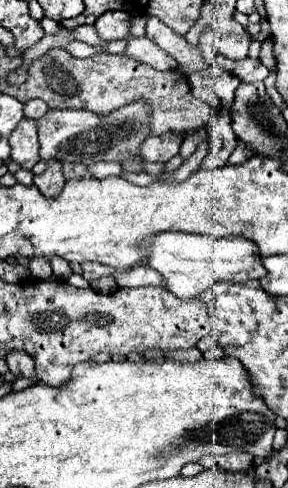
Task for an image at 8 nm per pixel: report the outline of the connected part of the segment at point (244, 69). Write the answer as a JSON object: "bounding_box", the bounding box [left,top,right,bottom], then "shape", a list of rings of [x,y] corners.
{"bounding_box":[214,55,270,83],"shape":[[[218,55],[214,59],[214,65],[220,69],[228,69],[228,73],[236,73],[236,77],[240,77],[240,81],[246,81],[246,83],[248,81],[264,81],[270,73],[260,61],[250,59],[250,57],[246,57],[244,61],[232,61],[232,59]]]}

